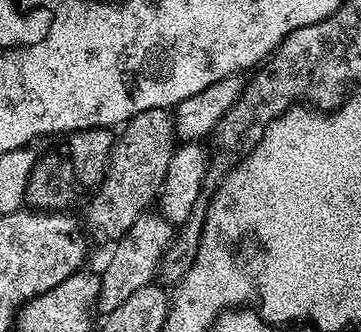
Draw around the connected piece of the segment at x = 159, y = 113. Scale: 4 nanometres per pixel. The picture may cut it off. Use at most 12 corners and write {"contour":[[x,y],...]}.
{"contour":[[168,109],[141,111],[114,139],[87,204],[119,240],[156,201],[175,147]]}

